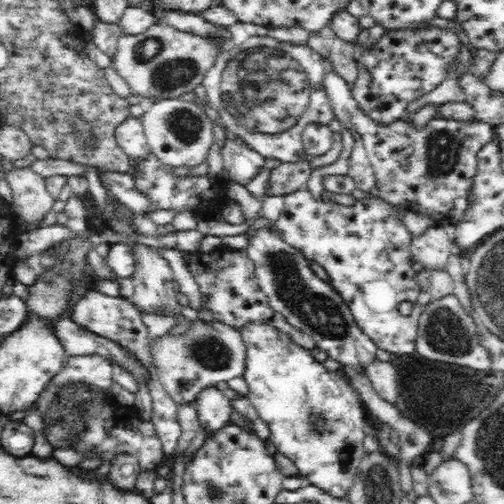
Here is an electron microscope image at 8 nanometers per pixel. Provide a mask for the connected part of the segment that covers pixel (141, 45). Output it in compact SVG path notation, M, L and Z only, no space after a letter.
M154 23L140 34L122 32L118 37L118 52L111 66L129 84L131 92L144 97L181 98L201 84L209 68L216 62L226 42L227 26L218 26L213 32L176 30L164 23Z

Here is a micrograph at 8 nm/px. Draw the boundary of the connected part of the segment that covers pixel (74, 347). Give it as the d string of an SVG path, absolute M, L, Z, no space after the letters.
M70 315L64 316L63 319L59 320L59 323L60 338L63 338L64 349L67 350L68 355L101 354L108 359L116 358L126 368L129 368L136 377L142 376L145 379L144 372L147 368L138 365L138 363L132 363L130 359L126 361L122 348L116 344L80 327L71 319Z

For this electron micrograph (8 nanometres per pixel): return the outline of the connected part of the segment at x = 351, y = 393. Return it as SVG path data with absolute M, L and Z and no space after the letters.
M251 324L241 332L248 348L244 380L260 418L268 425L271 440L277 450L285 454L299 472L299 476L328 492L334 498L347 498L364 454L364 435L367 430L367 409L361 396L349 383L345 374L329 371L323 363L314 359L310 350L293 344L286 334L281 334L266 324Z

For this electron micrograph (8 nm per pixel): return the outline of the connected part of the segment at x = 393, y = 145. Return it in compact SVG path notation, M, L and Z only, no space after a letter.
M332 70L328 73L326 86L330 92L336 116L344 127L347 127L355 139L353 150L349 157L349 174L355 182L356 189L368 196L382 196L394 204L400 204L404 210L418 212L421 210L436 217L437 224L441 222L454 223L464 214L466 196L474 186L475 176L478 174L477 152L484 143L490 140L493 126L477 118L454 120L446 118L433 118L422 129L415 129L410 121L401 118L389 125L381 125L366 116L356 106L356 101L350 92L350 84L335 74Z

